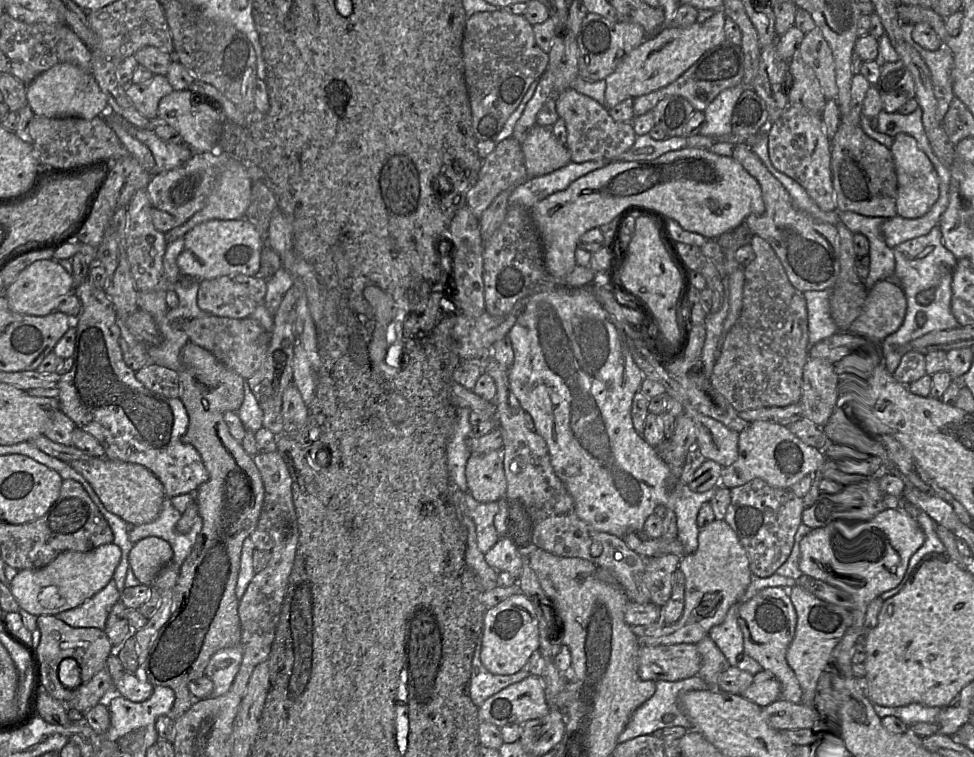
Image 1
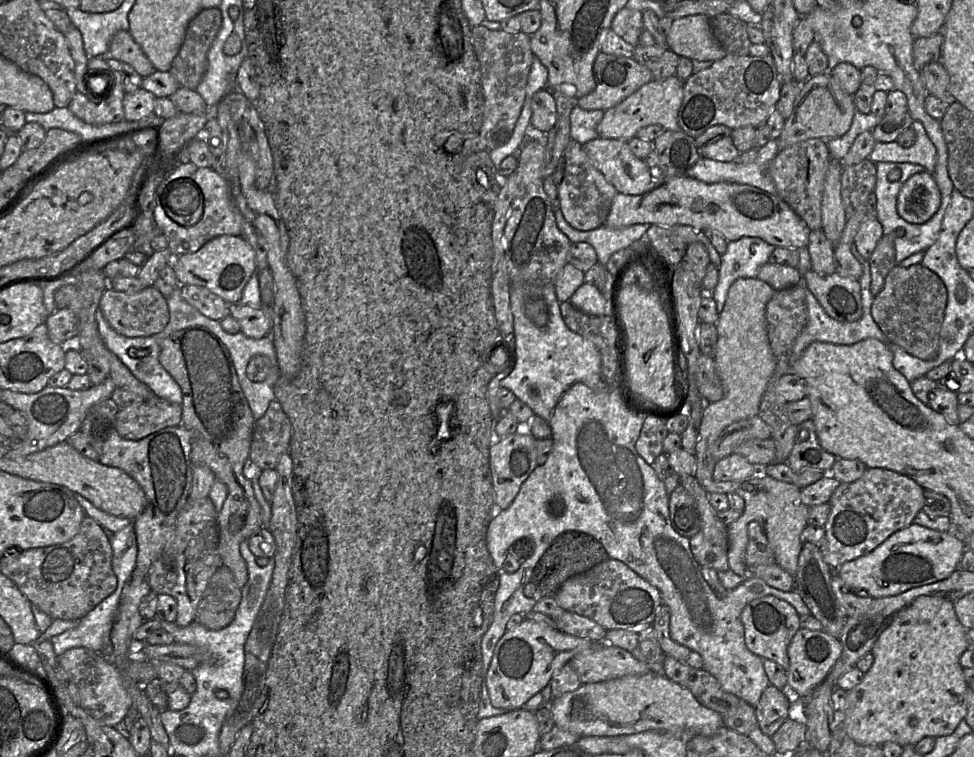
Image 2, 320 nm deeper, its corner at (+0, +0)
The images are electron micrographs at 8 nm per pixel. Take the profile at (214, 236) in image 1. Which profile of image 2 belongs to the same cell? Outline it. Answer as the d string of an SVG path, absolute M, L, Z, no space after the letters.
M220 235L196 252L175 257L173 271L180 285L203 286L231 305L239 303L246 283L257 271L255 252L241 236Z

